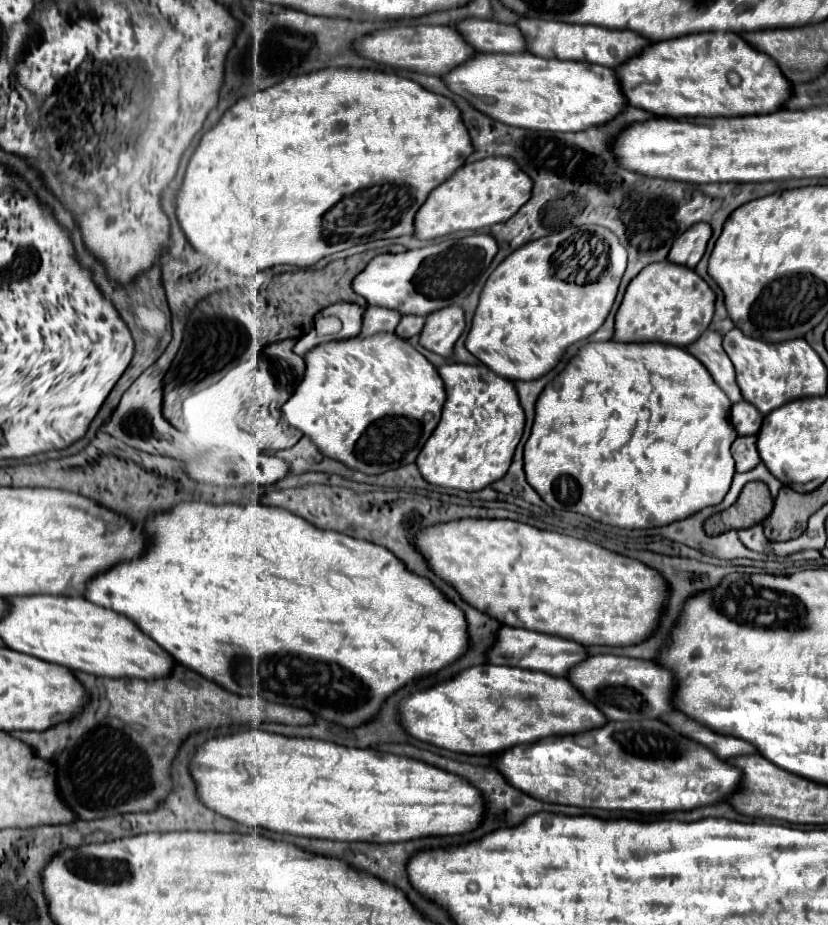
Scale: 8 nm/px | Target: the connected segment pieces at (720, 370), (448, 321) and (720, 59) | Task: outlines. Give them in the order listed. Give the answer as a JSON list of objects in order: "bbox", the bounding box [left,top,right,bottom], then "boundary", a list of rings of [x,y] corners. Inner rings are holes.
[{"bbox":[686,329,742,403],"boundary":[[[708,329],[698,341],[694,341],[692,345],[686,347],[696,359],[700,359],[700,363],[710,371],[710,375],[714,377],[714,381],[718,383],[718,387],[728,395],[728,399],[732,403],[742,401],[742,393],[740,387],[736,383],[736,375],[734,375],[734,365],[730,361],[730,357],[726,355],[726,351],[722,349],[722,335]]]},{"bbox":[420,305,464,357],"boundary":[[[448,305],[430,313],[420,335],[420,345],[442,357],[450,357],[454,343],[464,331],[464,311],[460,305]]]},{"bbox":[616,33,792,117],"boundary":[[[696,33],[668,41],[658,41],[636,61],[628,61],[624,69],[616,69],[624,95],[630,105],[666,117],[742,117],[766,115],[778,111],[792,97],[792,83],[784,77],[776,61],[748,45],[736,33]]]}]

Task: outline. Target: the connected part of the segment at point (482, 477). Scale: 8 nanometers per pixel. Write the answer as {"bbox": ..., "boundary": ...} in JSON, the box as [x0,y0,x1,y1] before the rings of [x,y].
{"bbox":[416,363,524,491],"boundary":[[[446,363],[438,369],[442,381],[446,383],[446,403],[442,409],[442,419],[422,451],[416,457],[416,465],[422,477],[428,483],[440,487],[454,487],[464,491],[480,491],[490,483],[504,477],[512,463],[512,453],[522,439],[524,433],[524,411],[518,401],[518,393],[514,385],[492,373],[486,365],[464,365],[464,363]]]}

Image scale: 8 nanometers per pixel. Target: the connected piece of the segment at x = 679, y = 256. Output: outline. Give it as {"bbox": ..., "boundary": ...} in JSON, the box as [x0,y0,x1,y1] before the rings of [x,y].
{"bbox":[668,223,712,267],"boundary":[[[696,223],[688,231],[684,231],[672,245],[668,261],[686,265],[686,267],[696,267],[698,261],[702,259],[708,239],[712,237],[712,227],[708,223]]]}

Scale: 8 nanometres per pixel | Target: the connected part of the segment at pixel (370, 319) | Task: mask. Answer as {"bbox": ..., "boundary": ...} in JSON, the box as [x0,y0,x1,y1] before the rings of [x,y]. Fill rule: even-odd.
{"bbox":[360,307,400,337],"boundary":[[[368,307],[364,313],[364,325],[362,325],[362,333],[360,337],[368,337],[380,331],[394,331],[398,321],[400,321],[400,313],[394,309],[384,309],[384,307]]]}

